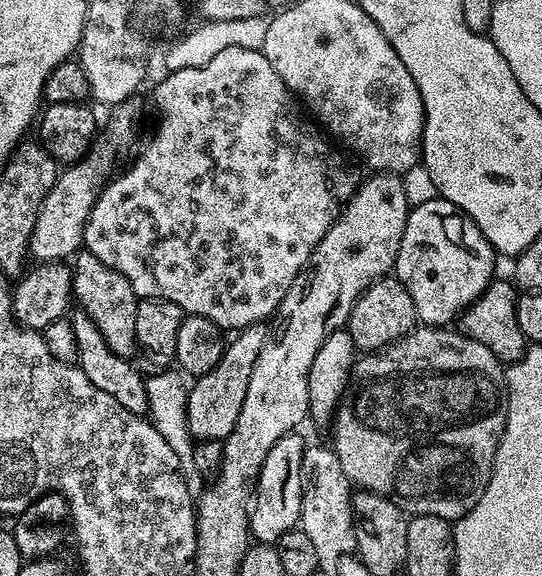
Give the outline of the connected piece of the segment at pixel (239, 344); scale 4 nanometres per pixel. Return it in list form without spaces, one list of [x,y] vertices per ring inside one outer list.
[[[264,325],[247,326],[236,331],[237,338],[228,343],[224,356],[215,364],[211,372],[200,375],[194,386],[188,387],[187,424],[190,435],[197,440],[224,440],[231,428],[235,428],[235,420],[239,420],[239,411],[243,409],[243,396],[247,396],[247,380],[251,380],[251,372],[259,352],[267,341]]]

